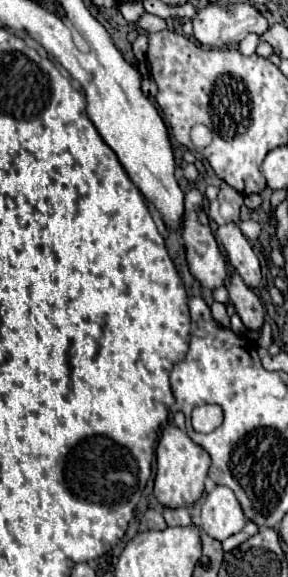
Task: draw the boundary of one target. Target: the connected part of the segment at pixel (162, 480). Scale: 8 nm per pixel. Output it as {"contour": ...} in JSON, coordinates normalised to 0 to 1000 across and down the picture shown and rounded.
{"contour":[[[573,737],[559,750],[559,764],[545,771],[545,823],[538,823],[538,865],[573,882],[615,882],[615,879],[670,879],[712,844],[719,813],[726,813],[726,789],[712,778],[684,775],[656,754],[601,737]]]}

